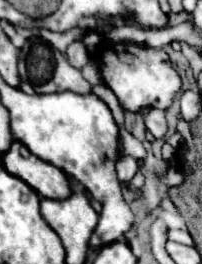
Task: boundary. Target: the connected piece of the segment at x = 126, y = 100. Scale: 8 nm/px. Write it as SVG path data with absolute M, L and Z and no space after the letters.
M103 40L93 52L93 58L101 70L105 84L117 94L121 106L131 112L139 112L151 106L165 110L171 106L173 96L181 90L181 78L173 70L169 56L163 50L141 48L133 44L113 44L109 40Z

